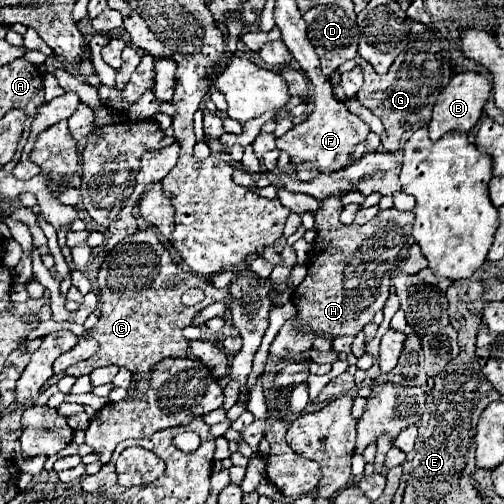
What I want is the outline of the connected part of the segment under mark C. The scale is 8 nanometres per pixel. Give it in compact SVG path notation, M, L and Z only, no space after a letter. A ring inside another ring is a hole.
M145 228L139 230L135 234L125 236L119 244L115 244L109 254L105 256L99 274L97 274L97 284L99 284L99 308L101 308L101 316L99 322L95 324L95 328L91 328L87 332L87 336L93 336L99 342L99 350L95 356L91 356L89 360L83 360L81 364L69 366L65 370L65 374L71 376L83 376L83 374L91 374L91 370L99 368L99 366L107 366L107 364L115 364L119 368L127 368L133 374L137 374L137 392L145 394L149 388L149 376L155 368L155 364L159 364L163 358L177 358L177 348L189 348L185 336L183 336L183 328L191 326L195 316L199 314L205 306L217 302L217 300L227 300L229 298L229 290L227 288L215 288L213 282L207 278L193 272L181 272L171 256L169 250L159 242L155 228ZM199 286L205 290L205 298L201 304L187 307L181 304L181 294L187 288Z

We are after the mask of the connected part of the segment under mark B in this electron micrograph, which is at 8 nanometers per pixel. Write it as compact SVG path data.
M461 72L451 78L451 82L441 90L437 96L437 102L433 106L433 116L429 122L429 138L439 140L445 132L459 130L459 132L469 132L481 118L483 114L483 104L487 102L491 92L491 84L485 80L485 76L477 72Z

